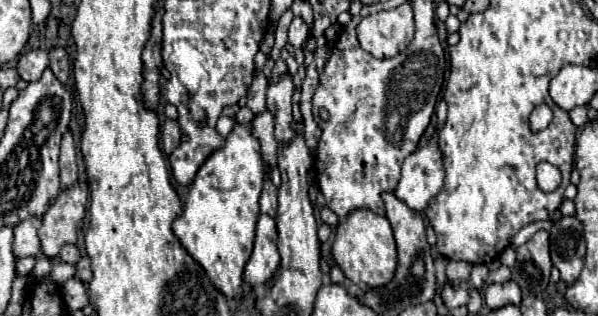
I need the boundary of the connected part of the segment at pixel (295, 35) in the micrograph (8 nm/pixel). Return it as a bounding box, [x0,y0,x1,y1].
[289,16,309,48]

